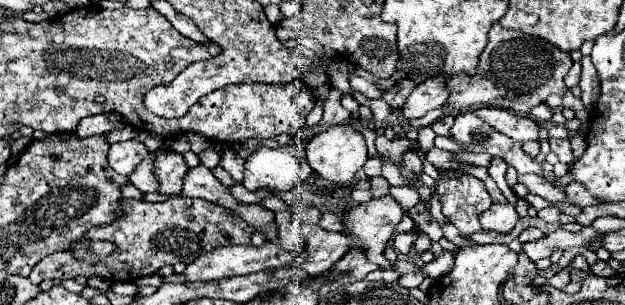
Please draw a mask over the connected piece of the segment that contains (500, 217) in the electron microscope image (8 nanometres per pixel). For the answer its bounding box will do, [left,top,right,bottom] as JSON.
[481,203,519,233]

